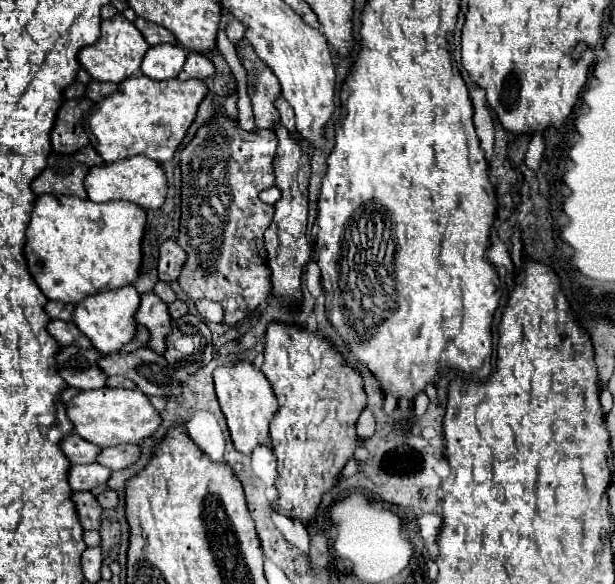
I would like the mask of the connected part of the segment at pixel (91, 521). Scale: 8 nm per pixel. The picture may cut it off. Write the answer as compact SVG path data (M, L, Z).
M73 492L71 500L77 508L77 516L81 520L81 526L85 530L99 530L101 506L97 504L95 496L91 492Z

